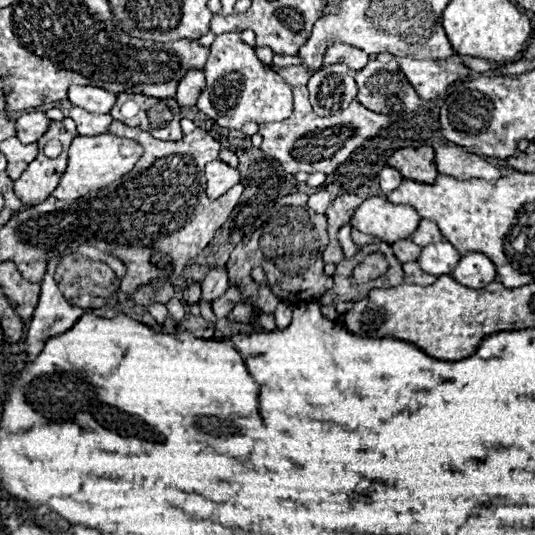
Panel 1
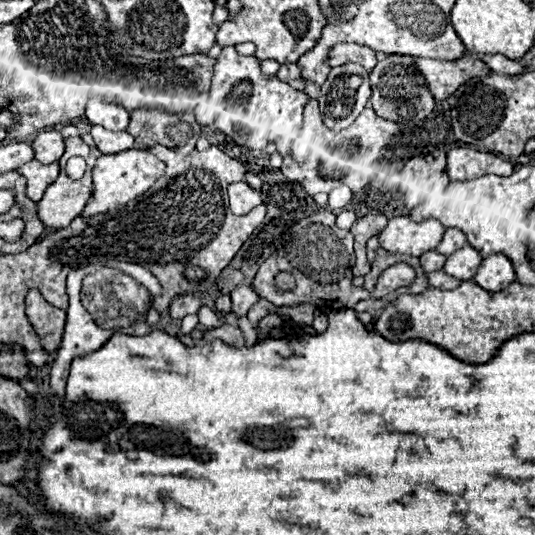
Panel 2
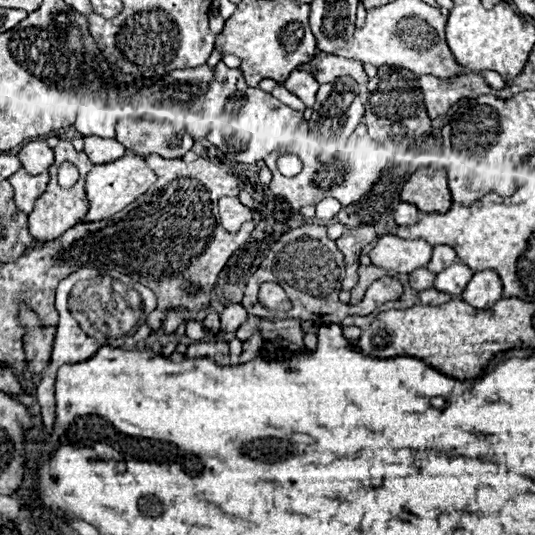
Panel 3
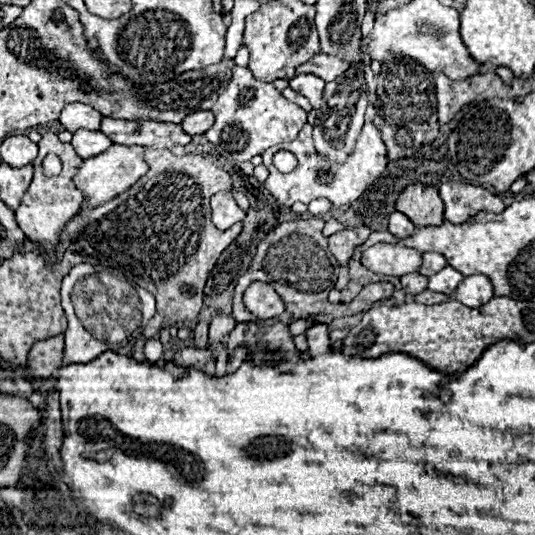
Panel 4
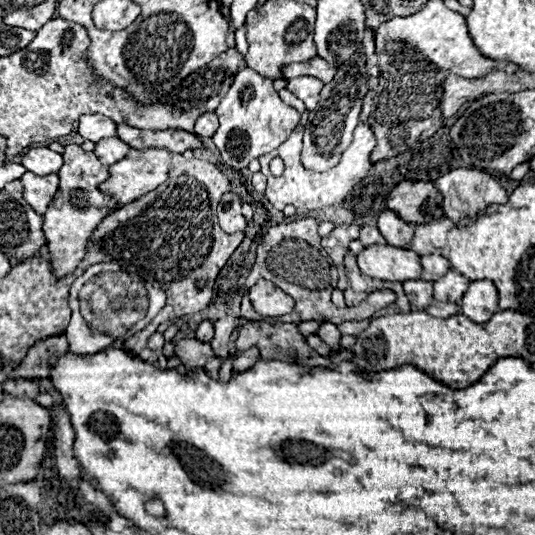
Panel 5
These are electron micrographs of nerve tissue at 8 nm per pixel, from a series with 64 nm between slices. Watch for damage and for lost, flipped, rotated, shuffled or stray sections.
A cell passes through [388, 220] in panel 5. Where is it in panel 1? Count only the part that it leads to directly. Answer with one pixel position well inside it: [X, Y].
[390, 179]

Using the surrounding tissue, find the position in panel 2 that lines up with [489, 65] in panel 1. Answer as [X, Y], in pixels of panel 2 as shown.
[498, 63]

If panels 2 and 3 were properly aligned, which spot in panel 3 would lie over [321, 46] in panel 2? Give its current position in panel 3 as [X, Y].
[314, 61]

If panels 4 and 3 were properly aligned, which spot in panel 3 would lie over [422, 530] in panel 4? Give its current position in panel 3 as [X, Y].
[430, 532]

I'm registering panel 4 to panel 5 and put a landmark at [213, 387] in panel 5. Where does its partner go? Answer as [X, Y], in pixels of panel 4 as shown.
[205, 394]

